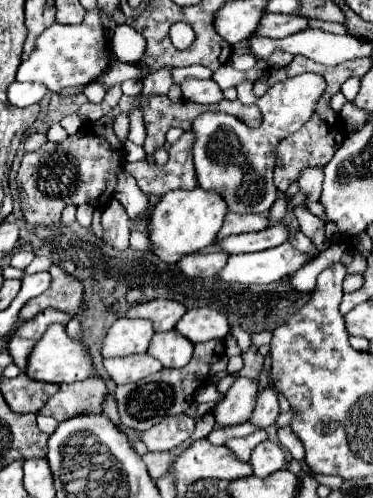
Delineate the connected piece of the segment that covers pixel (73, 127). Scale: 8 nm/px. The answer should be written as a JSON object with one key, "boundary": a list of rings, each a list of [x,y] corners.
{"boundary":[[[77,114],[64,117],[60,124],[68,132],[69,135],[77,133],[82,126],[82,121]]]}

